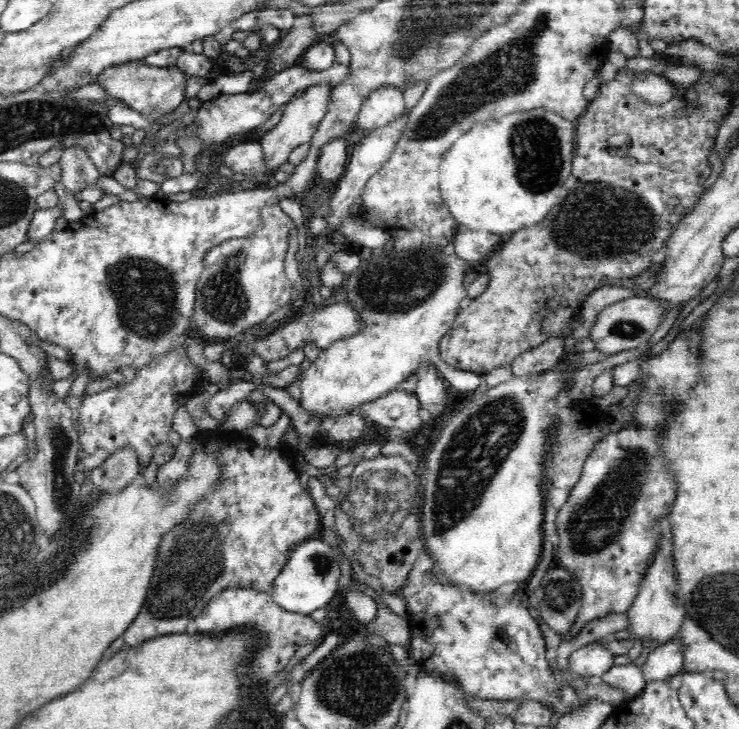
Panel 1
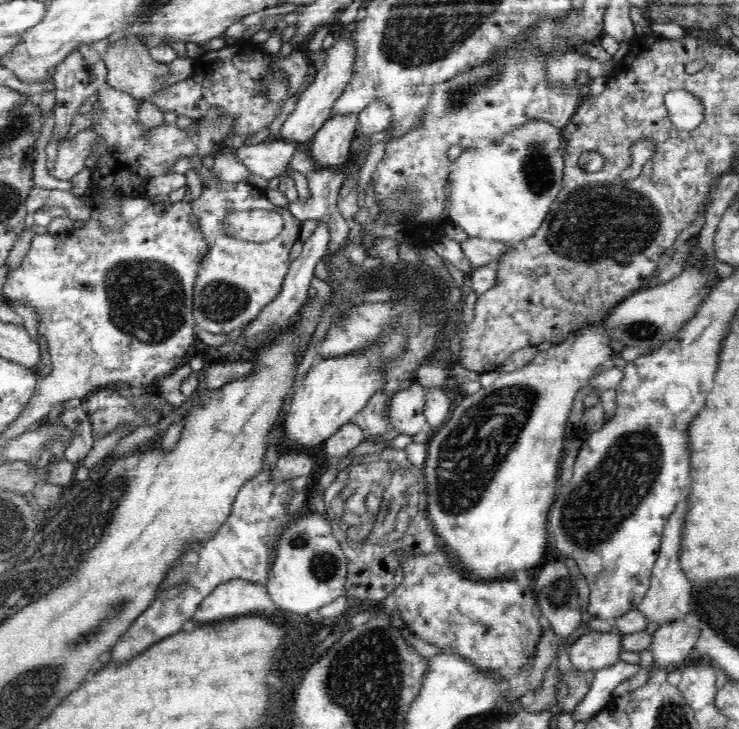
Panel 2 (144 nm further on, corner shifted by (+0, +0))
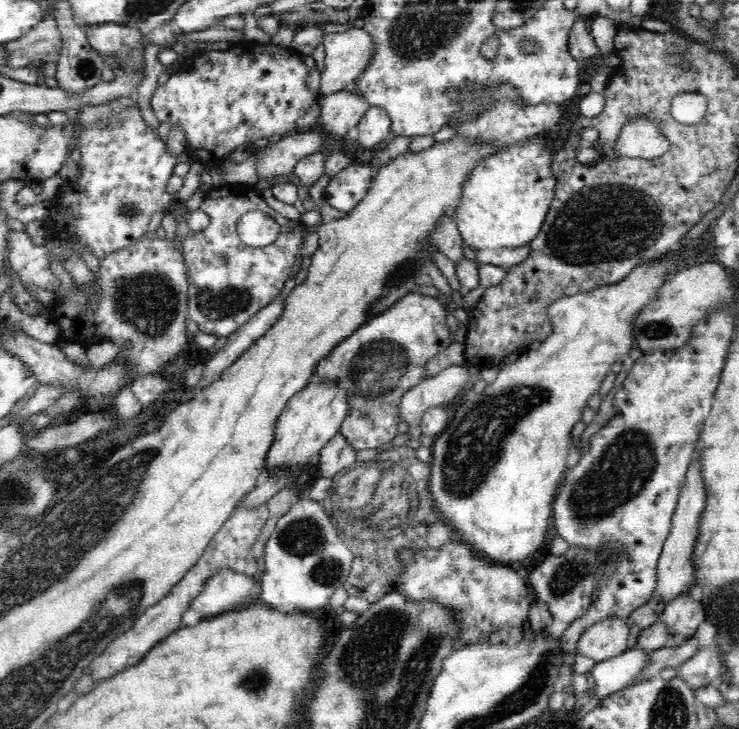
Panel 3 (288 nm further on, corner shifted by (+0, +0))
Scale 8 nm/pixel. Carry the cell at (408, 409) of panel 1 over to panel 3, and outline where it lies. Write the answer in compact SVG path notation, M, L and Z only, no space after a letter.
M450 366L440 370L434 378L410 388L400 402L400 418L410 424L410 440L422 436L422 416L434 406L448 406L460 390L470 388L470 376L466 366Z

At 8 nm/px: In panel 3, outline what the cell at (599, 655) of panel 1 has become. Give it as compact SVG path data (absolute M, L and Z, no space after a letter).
M604 618L594 622L594 626L586 628L580 642L578 654L590 656L596 662L614 658L628 648L630 624L626 618Z

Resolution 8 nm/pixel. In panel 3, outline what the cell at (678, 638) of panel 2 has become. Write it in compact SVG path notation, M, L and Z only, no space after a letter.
M686 590L678 598L670 600L664 608L664 614L660 616L660 620L666 622L666 626L670 628L670 636L674 636L668 642L668 646L694 636L704 618L706 618L704 606L702 602L692 598L692 590Z

